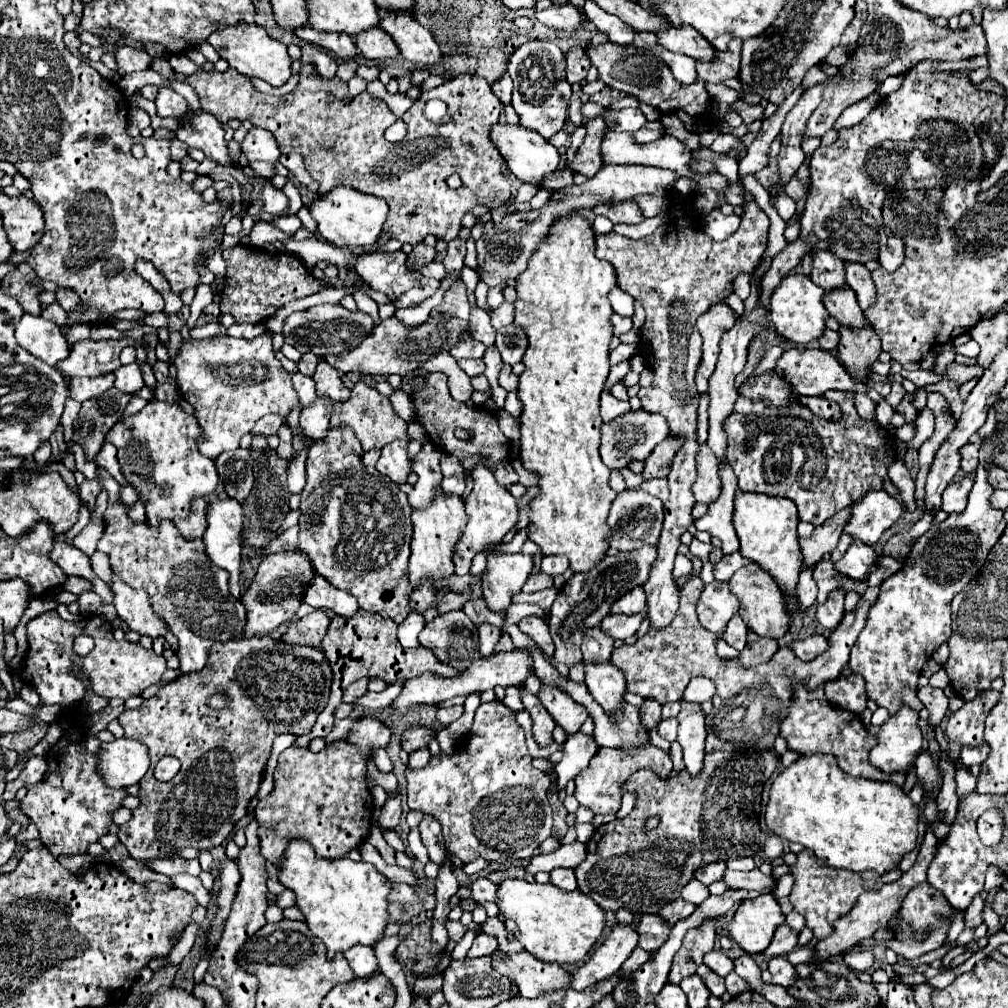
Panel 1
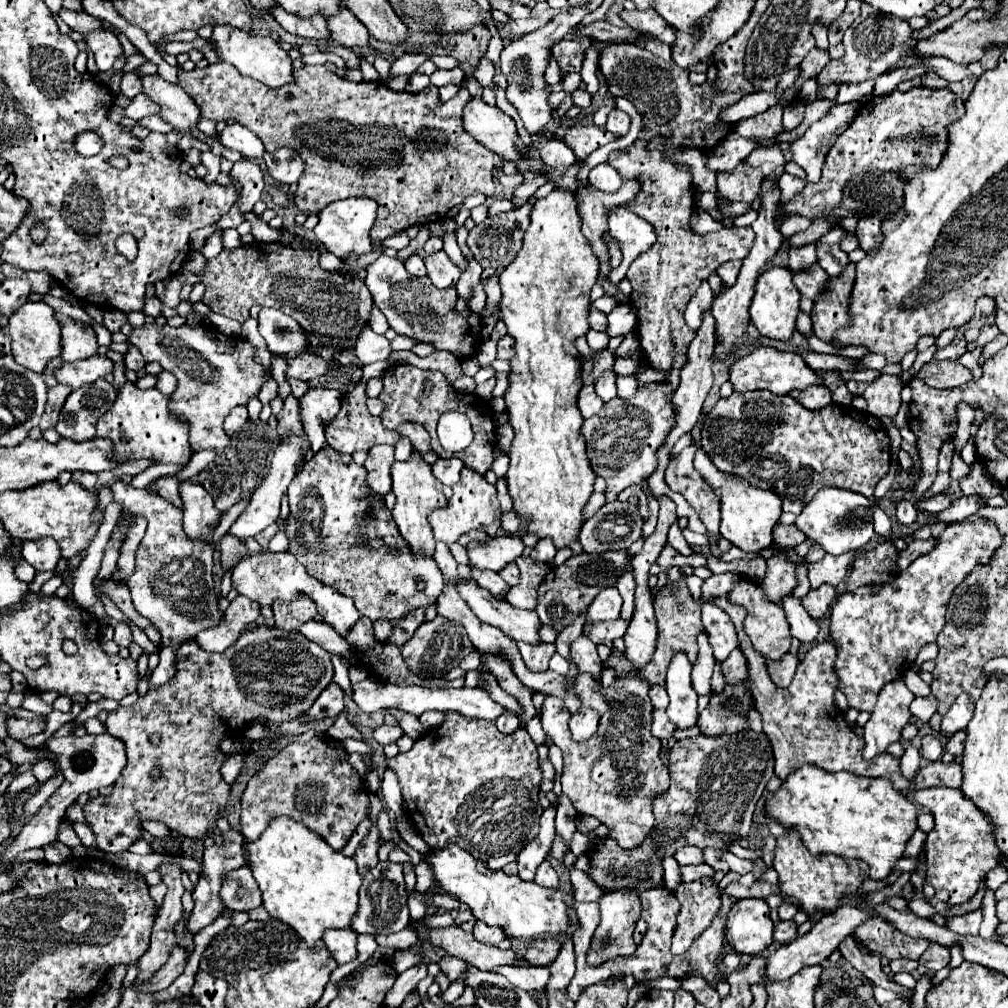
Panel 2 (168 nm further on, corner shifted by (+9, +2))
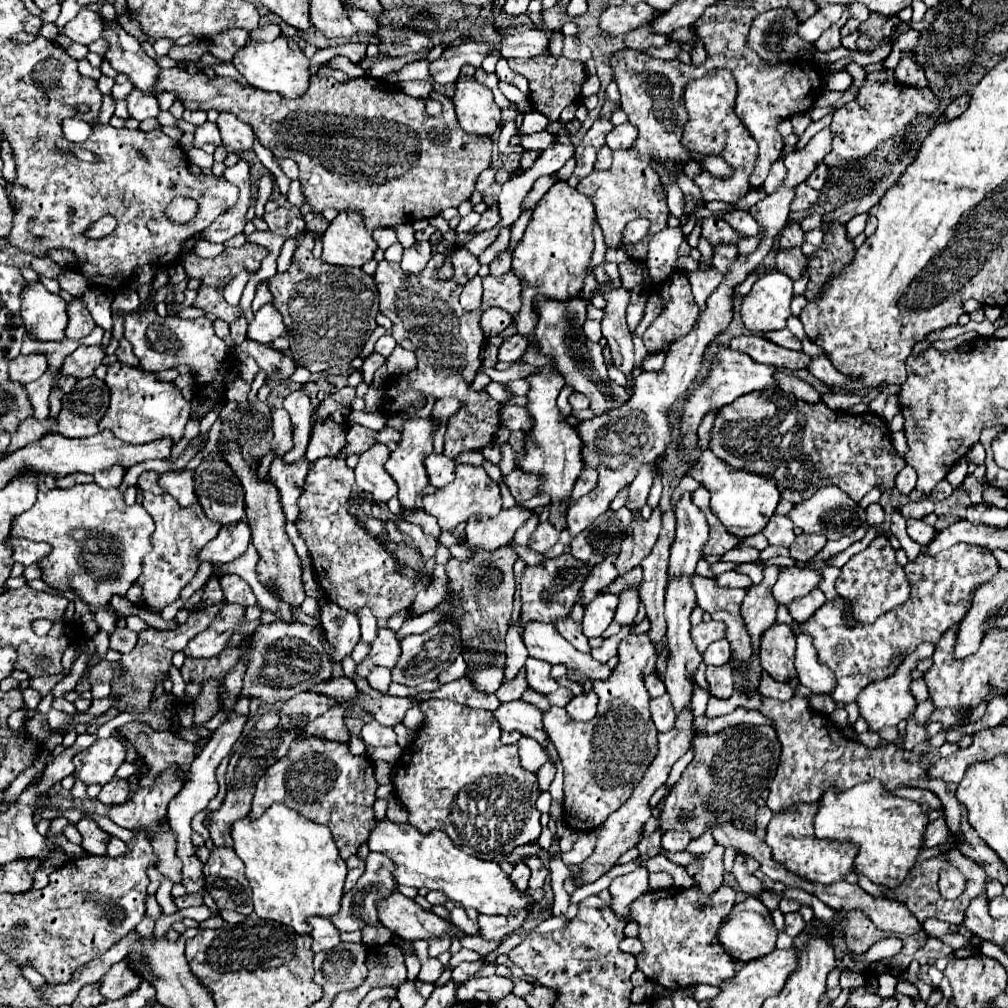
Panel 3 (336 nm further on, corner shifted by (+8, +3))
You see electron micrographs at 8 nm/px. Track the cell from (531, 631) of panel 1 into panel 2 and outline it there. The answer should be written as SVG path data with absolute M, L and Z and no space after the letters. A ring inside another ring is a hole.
M517 643L521 657L525 659L525 665L533 673L543 673L547 671L549 659L555 653L555 645L551 643L541 643L541 645L529 645L529 643Z

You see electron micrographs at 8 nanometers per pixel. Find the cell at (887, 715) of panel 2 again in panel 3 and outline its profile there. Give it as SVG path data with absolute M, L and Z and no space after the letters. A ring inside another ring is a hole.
M922 644L914 654L910 654L910 658L906 658L900 668L892 674L892 678L884 678L882 682L874 682L870 686L866 686L866 690L862 690L862 694L858 694L858 706L860 706L860 716L868 722L868 732L880 732L886 726L898 726L902 720L906 720L914 708L916 708L916 700L910 692L910 682L912 682L912 670L916 668L920 658L930 656L934 650L932 644Z

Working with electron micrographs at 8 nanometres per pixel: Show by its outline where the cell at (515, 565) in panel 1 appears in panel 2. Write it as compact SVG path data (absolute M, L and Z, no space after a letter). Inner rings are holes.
M495 535L487 543L469 543L467 555L477 569L501 571L507 563L515 561L523 553L525 545L515 535Z

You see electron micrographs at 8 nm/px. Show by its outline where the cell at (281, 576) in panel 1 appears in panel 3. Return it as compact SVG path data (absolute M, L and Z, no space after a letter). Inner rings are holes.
M226 604L218 616L212 620L212 624L196 634L188 646L186 646L186 656L192 658L212 658L218 656L230 642L234 630L242 624L246 614L246 608L240 604Z

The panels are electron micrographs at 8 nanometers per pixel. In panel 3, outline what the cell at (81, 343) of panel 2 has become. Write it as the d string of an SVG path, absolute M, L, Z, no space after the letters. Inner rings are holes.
M74 300L68 304L68 328L66 328L66 336L70 340L80 340L86 338L92 330L94 330L94 320L90 316L90 312L86 310L86 306L82 304L82 300Z

